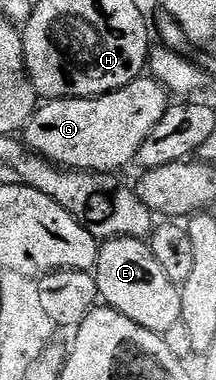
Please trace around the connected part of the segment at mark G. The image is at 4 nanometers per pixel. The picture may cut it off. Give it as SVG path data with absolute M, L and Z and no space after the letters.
M141 75L126 87L101 97L61 97L58 101L41 104L24 126L22 141L37 157L59 165L61 169L115 174L120 171L116 169L124 169L135 162L142 143L146 143L146 135L158 127L162 115L166 115L169 107L170 97L164 86L150 75Z

